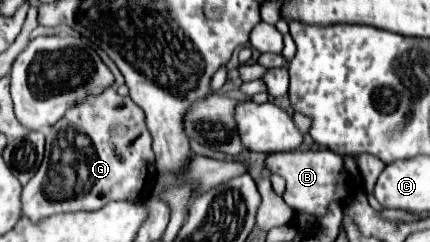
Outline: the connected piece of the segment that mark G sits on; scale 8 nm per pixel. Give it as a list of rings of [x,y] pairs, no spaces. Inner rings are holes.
[[[112,88],[92,100],[84,100],[70,108],[46,134],[44,160],[34,178],[22,188],[22,216],[38,224],[40,220],[64,212],[92,212],[100,210],[112,200],[148,200],[156,182],[152,136],[148,132],[144,112],[130,96],[118,96]]]

